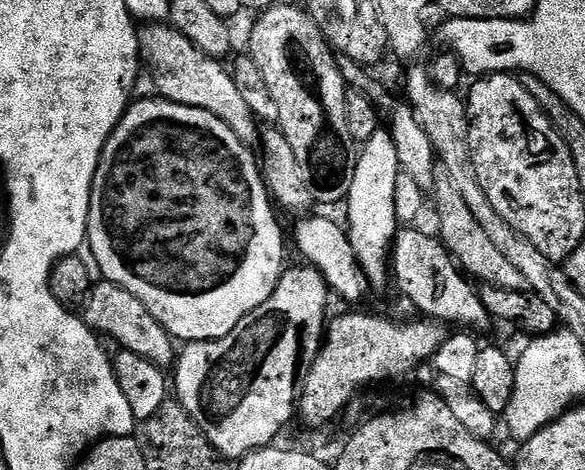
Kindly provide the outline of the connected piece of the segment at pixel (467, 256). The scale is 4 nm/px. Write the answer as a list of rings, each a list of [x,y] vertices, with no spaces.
[[[438,167],[435,171],[435,183],[433,184],[435,194],[437,193],[437,225],[441,243],[444,245],[453,260],[474,282],[491,287],[503,287],[507,291],[526,291],[529,288],[527,279],[523,279],[522,273],[513,266],[507,258],[502,255],[487,239],[483,227],[475,220],[475,215],[471,215],[467,202],[459,195],[455,183],[451,183],[451,175],[447,171]]]

